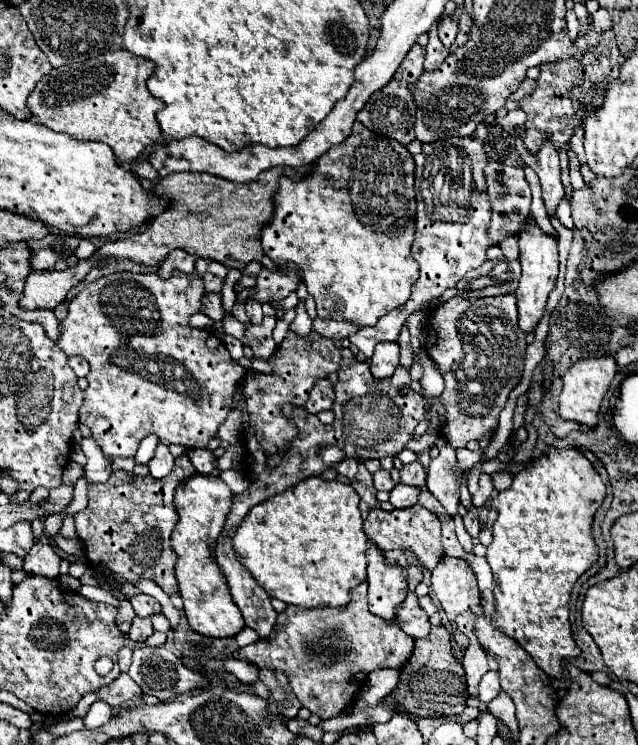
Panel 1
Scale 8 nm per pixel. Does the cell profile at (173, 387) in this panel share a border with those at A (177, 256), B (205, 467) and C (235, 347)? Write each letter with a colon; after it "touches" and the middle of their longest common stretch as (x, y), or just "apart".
A: touches (172, 271)
B: touches (197, 448)
C: touches (226, 349)

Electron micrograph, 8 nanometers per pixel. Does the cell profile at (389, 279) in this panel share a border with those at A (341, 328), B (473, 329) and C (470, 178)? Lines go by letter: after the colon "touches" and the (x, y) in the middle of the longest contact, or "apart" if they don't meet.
A: touches (339, 320)
B: apart
C: touches (410, 251)

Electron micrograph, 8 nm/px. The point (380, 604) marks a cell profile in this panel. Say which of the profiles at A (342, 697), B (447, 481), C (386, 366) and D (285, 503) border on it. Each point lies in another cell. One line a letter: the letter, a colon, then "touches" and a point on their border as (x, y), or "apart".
A: touches (373, 612)
B: apart
C: apart
D: touches (366, 562)

